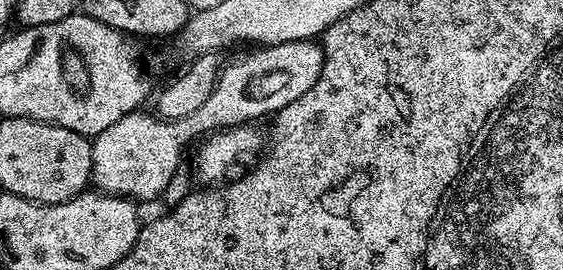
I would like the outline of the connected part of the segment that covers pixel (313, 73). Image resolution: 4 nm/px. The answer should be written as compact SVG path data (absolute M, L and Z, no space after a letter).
M314 40L286 41L284 44L251 50L254 51L223 65L208 100L204 100L204 105L192 112L192 116L165 119L153 113L135 112L116 120L112 128L104 128L104 132L93 135L90 143L90 181L93 189L131 200L161 199L168 180L172 179L172 174L182 162L182 146L215 128L254 124L259 121L257 118L269 119L292 104L292 100L300 100L300 96L316 84L322 71L322 47Z

